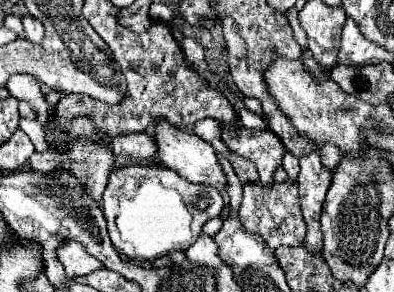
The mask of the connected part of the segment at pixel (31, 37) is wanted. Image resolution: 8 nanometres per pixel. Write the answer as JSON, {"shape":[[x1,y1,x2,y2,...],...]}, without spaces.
{"shape":[[32,16,22,18,22,23,26,39,34,43,41,43,45,32,43,24]]}

